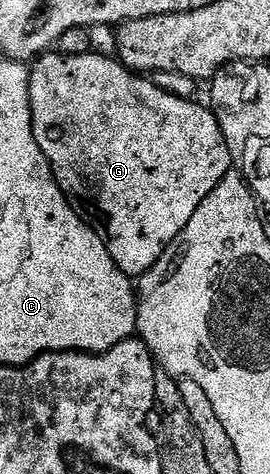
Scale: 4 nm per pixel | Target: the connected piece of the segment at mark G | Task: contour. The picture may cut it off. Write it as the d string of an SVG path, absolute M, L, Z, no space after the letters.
M46 52L32 63L29 71L29 103L31 104L31 116L33 117L33 135L39 140L39 148L43 148L43 156L47 156L49 167L53 169L53 179L59 184L59 188L65 193L65 199L69 207L86 222L90 228L103 240L107 252L111 252L111 260L130 279L140 279L163 256L163 252L187 228L187 220L195 216L195 208L207 200L207 196L217 187L223 176L231 173L233 158L225 143L225 137L221 131L221 123L217 121L216 114L208 105L200 106L197 100L180 98L163 88L159 88L148 77L131 71L122 66L116 57L106 56L101 52L90 52L83 56L67 56L56 52Z

